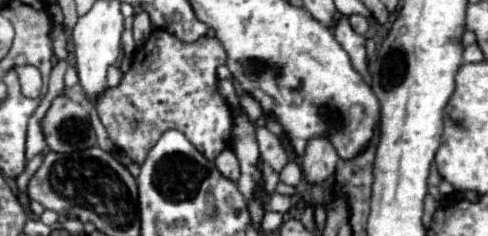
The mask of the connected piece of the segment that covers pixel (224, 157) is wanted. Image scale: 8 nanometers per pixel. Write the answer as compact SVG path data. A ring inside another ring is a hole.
M223 150L223 152L215 158L215 166L217 166L217 170L219 170L225 178L237 182L237 178L239 178L239 162L237 162L237 156L235 156L231 150Z

